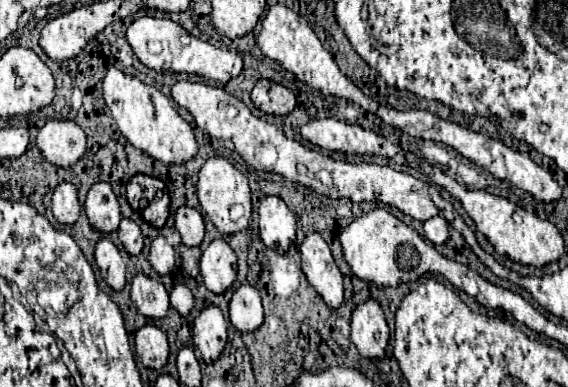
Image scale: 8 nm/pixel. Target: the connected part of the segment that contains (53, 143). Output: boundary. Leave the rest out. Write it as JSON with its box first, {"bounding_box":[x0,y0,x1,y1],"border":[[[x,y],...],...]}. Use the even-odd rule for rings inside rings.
{"bounding_box":[36,120,86,168],"border":[[[50,120],[40,128],[36,146],[48,162],[68,168],[86,152],[86,134],[72,120]]]}

